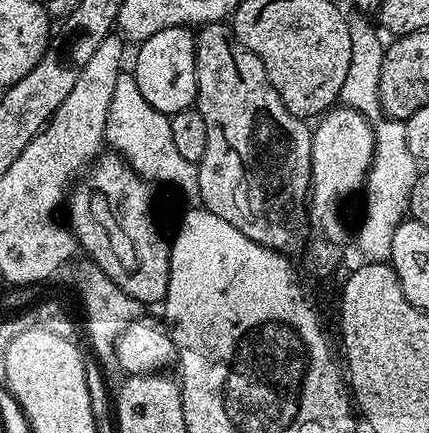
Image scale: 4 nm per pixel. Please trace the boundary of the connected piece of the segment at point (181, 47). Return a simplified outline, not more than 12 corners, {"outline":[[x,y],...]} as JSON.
{"outline":[[165,27],[138,42],[133,72],[149,107],[199,95],[196,34]]}

